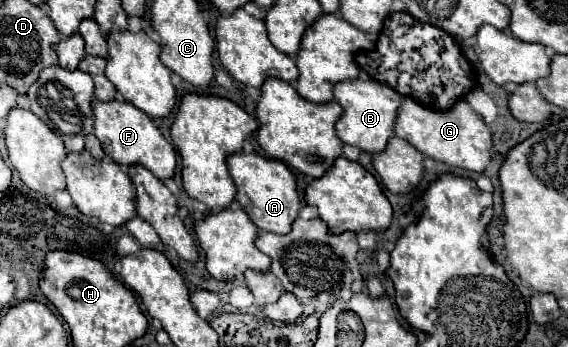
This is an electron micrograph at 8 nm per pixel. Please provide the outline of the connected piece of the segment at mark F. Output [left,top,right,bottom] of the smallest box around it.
[93,99,177,179]

